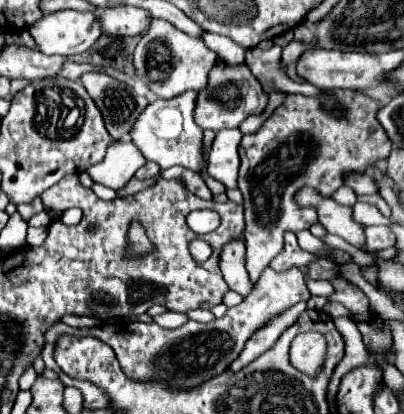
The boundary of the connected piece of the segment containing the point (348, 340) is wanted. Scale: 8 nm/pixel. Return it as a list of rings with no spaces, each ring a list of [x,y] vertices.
[[[347,316],[335,318],[333,322],[335,322],[337,330],[341,332],[341,336],[344,338],[345,356],[339,362],[339,366],[335,368],[335,372],[333,372],[333,376],[329,380],[328,398],[336,396],[343,372],[349,372],[351,368],[365,366],[369,362],[369,354],[367,354],[367,348],[363,348],[363,340],[361,340],[361,334],[359,334],[357,326]]]

